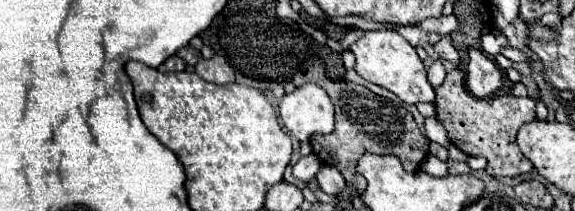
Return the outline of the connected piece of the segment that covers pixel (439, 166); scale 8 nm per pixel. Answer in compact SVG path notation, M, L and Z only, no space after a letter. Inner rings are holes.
M428 155L424 161L422 161L422 171L430 173L430 175L436 175L436 177L442 177L442 175L448 175L448 167L444 161L440 161L438 157L434 155Z

